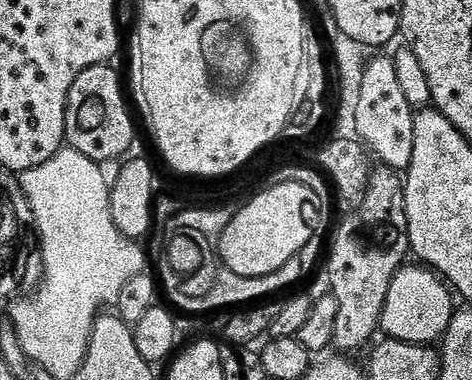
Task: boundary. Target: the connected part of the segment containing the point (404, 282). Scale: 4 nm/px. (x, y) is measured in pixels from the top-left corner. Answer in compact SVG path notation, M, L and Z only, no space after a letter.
M418 264L410 265L398 270L389 285L379 329L391 341L429 345L446 333L456 309L455 303L452 304L454 296L436 272Z

